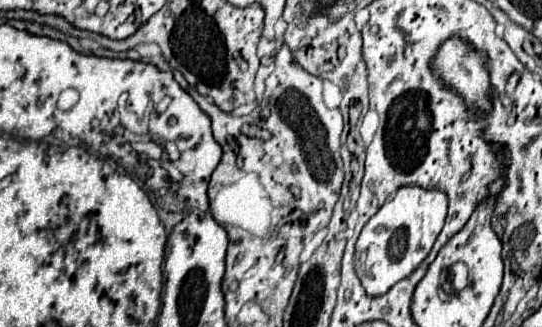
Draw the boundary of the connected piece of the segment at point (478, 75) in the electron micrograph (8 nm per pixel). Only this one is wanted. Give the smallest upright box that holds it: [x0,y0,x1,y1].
[432,39,490,111]

